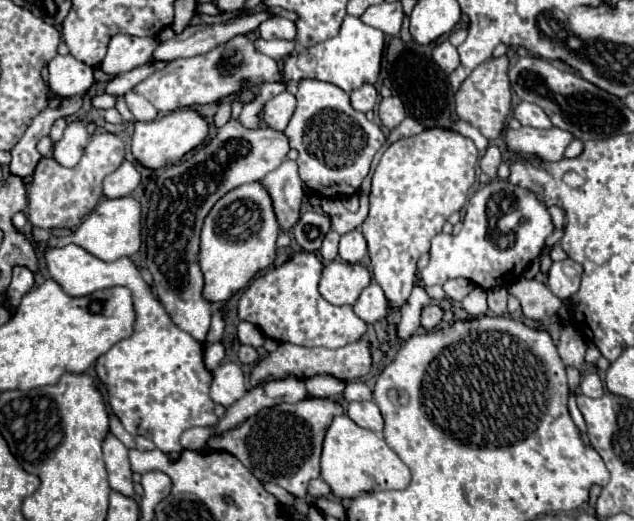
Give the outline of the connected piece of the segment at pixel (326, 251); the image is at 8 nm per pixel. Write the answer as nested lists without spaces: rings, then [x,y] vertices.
[[[330,231],[320,247],[320,253],[322,253],[322,259],[328,263],[328,261],[334,261],[338,257],[338,241],[340,241],[340,235],[336,231]]]

